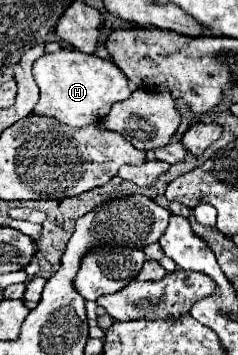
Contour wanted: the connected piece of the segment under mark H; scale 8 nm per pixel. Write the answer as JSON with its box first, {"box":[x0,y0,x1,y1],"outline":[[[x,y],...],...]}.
{"box":[34,49,130,127],"outline":[[[62,49],[58,53],[42,55],[34,65],[34,79],[40,89],[40,99],[34,107],[36,115],[54,117],[70,127],[86,127],[102,121],[110,107],[130,97],[126,75],[106,59],[84,55],[76,49]]]}

